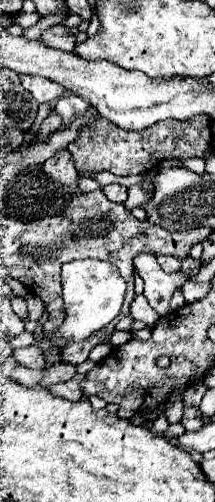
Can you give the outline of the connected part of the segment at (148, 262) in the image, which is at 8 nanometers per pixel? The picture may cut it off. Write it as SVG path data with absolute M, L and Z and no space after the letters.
M142 253L134 259L134 267L144 281L144 295L148 303L158 311L158 315L166 315L170 311L170 299L176 289L180 289L189 280L187 274L164 273L158 265L156 257L150 253Z

